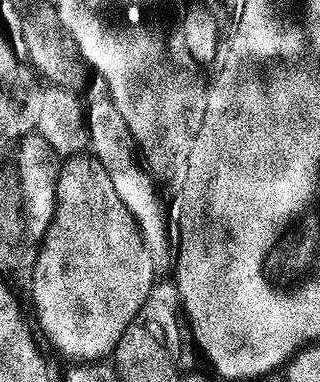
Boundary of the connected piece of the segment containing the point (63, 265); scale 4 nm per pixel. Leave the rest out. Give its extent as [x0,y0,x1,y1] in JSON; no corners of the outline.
[30,153,156,361]

